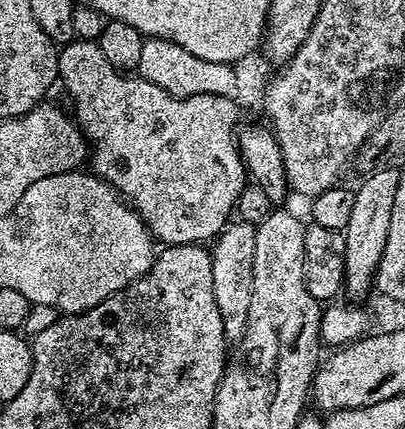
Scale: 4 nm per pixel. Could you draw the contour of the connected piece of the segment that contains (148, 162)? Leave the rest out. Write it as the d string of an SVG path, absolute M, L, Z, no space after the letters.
M75 39L61 46L58 50L58 75L74 100L72 113L78 128L86 136L89 168L94 176L107 181L132 203L155 242L163 246L213 242L231 220L240 191L248 184L246 165L238 152L236 136L239 102L224 94L174 97L142 76L127 75L115 69L112 63L108 63L97 40Z

